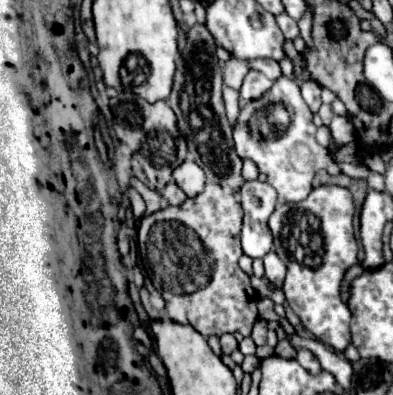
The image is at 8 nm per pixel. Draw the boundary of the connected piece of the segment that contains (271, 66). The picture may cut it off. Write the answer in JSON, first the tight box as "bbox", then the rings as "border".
{"bbox":[248,58,282,80],"border":[[[256,58],[256,60],[248,60],[250,68],[266,74],[270,80],[276,80],[282,72],[280,72],[280,66],[276,60],[270,60],[270,58]]]}

